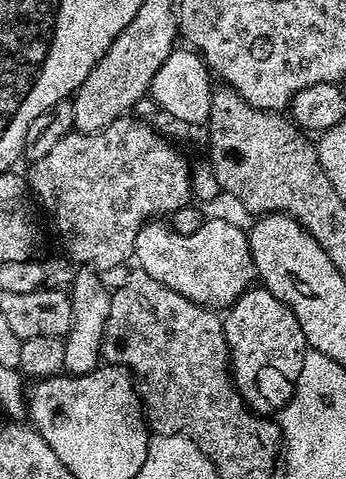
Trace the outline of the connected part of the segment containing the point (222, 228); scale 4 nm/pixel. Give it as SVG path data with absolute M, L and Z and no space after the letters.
M206 219L193 234L186 236L173 232L168 223L146 222L137 231L135 260L136 256L136 267L151 274L155 282L163 282L175 294L183 294L183 298L214 310L232 308L258 279L246 229L229 220Z

